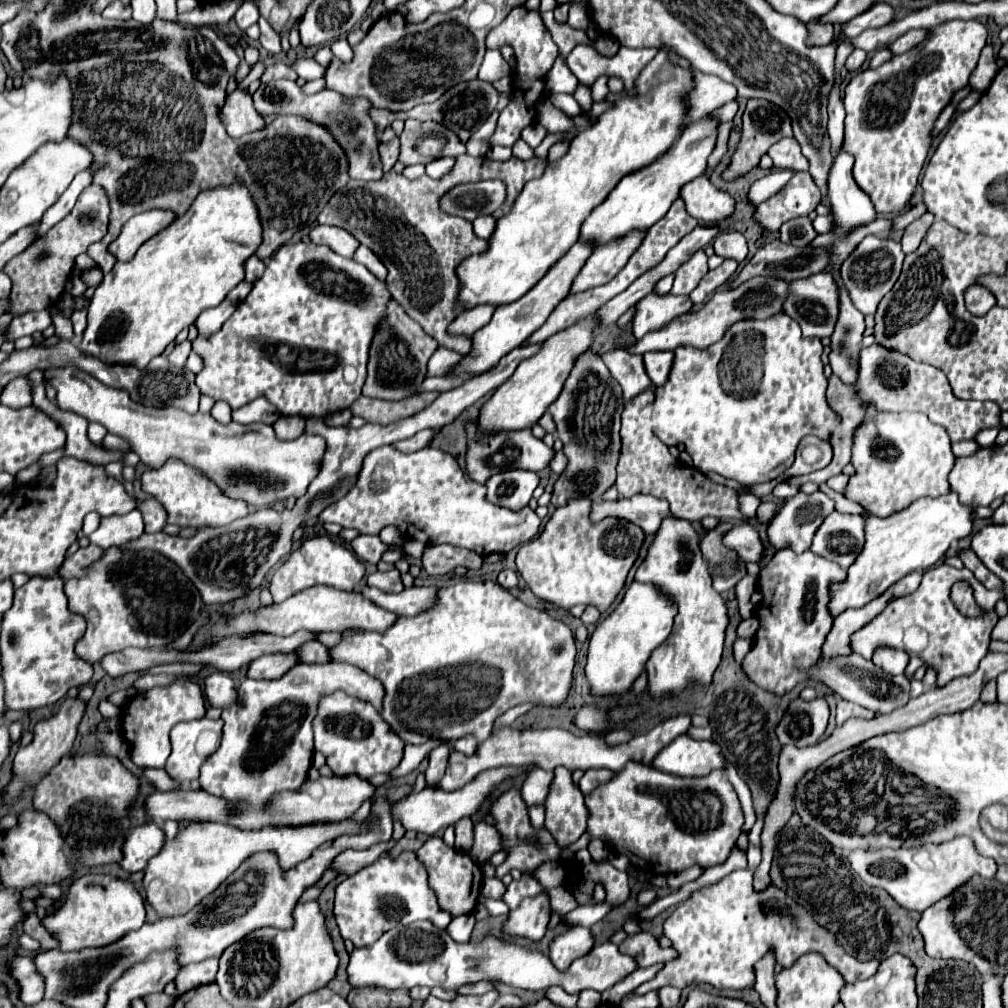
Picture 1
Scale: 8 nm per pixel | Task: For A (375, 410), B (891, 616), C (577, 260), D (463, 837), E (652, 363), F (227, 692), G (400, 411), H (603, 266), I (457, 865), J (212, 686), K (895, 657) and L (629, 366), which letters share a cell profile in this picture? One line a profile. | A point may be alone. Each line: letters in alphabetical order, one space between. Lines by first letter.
A G
B
C
D
E
F J
H
I
K
L

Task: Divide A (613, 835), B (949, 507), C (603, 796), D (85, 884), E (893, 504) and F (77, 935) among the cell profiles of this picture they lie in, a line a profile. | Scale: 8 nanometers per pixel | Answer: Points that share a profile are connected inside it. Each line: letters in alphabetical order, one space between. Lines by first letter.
A C
B
D F
E

